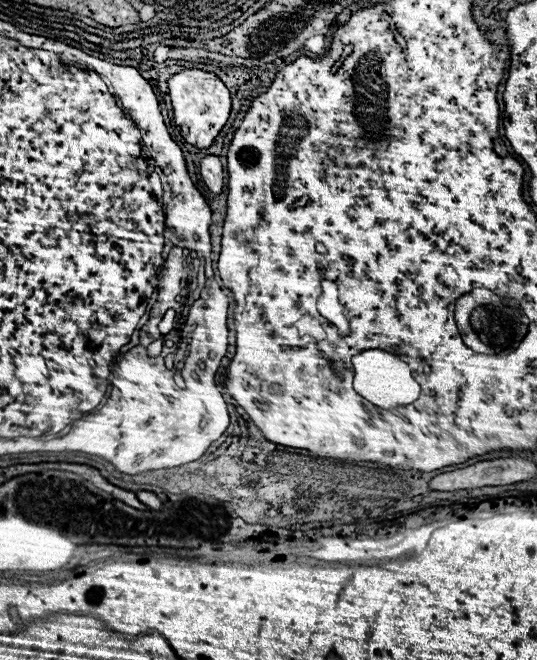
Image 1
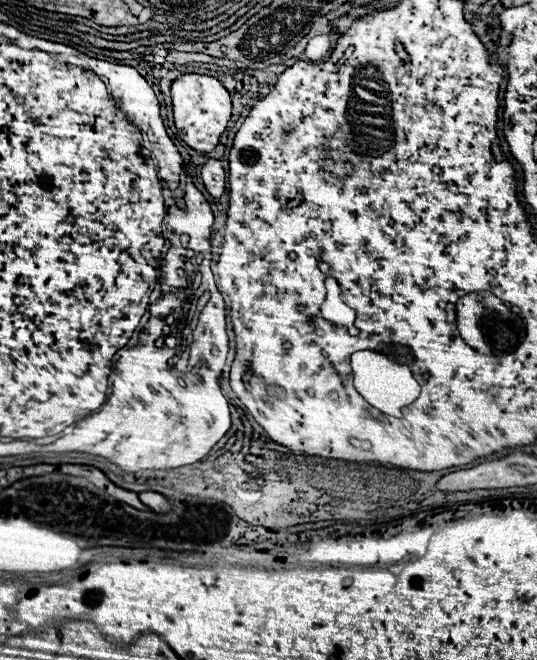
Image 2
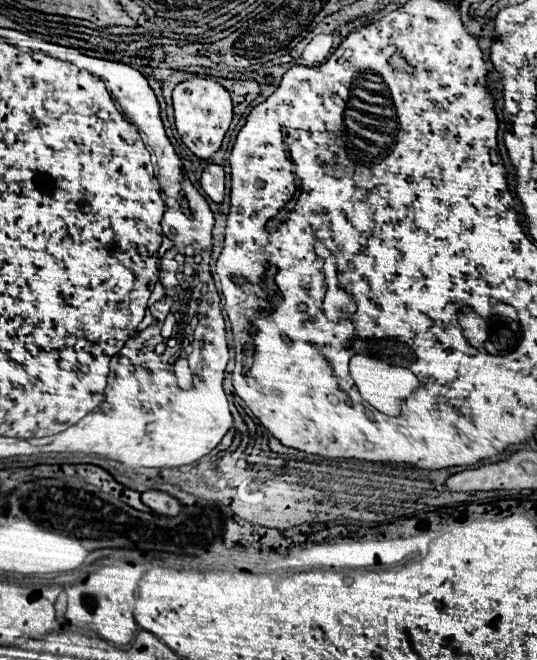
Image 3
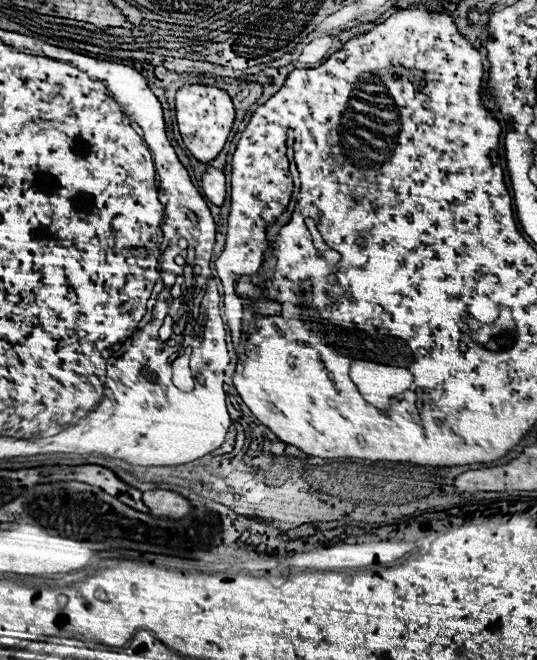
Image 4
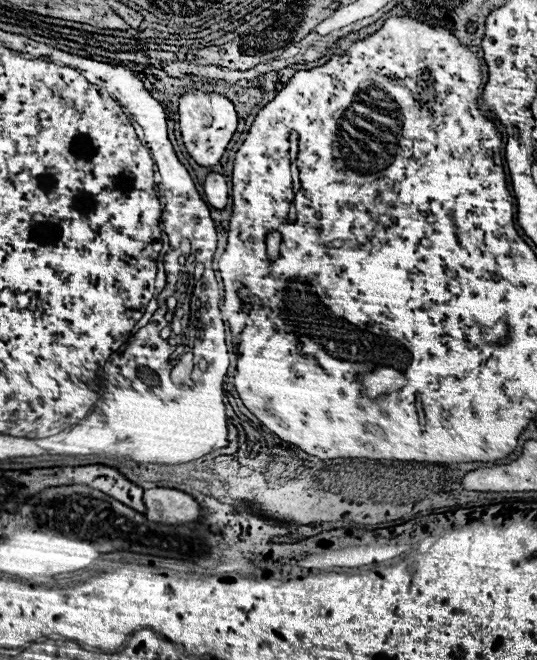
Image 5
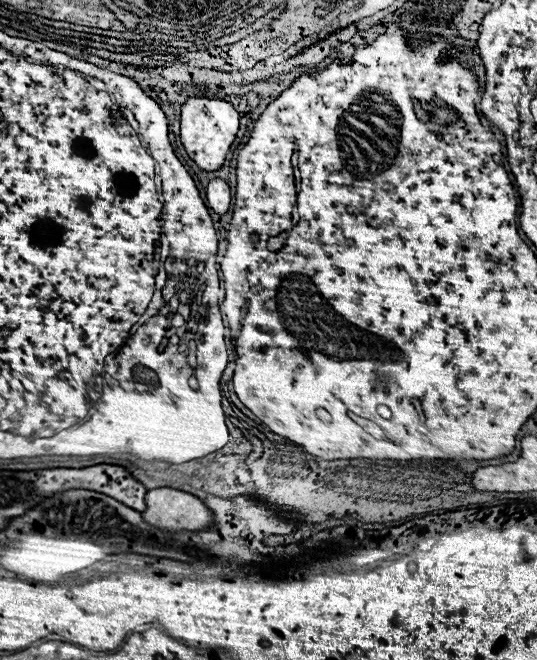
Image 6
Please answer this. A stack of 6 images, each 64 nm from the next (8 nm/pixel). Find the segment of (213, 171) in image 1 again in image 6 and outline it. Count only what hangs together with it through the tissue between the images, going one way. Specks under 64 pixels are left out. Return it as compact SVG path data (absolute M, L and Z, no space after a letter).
M222 178L210 180L206 186L206 200L214 212L226 214L230 208L230 186Z

